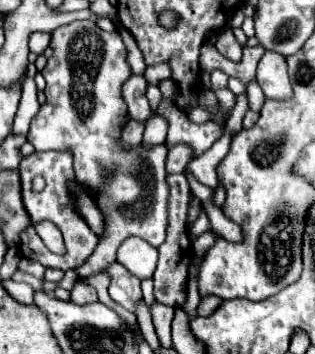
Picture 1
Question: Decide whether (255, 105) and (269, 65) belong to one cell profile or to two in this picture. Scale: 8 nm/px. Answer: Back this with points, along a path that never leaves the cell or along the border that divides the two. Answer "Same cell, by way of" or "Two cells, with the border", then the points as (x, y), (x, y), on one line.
Two cells, with the border (255, 77), (258, 80), (258, 85), (260, 85), (260, 87), (262, 87), (262, 91), (264, 91), (266, 100)

